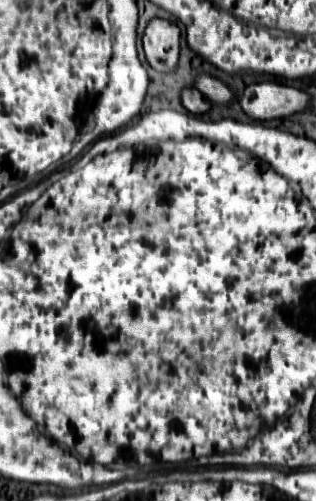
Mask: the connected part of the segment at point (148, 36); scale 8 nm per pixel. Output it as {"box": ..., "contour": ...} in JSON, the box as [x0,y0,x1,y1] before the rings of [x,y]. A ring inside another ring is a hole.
{"box":[142,18,180,74],"contour":[[[160,18],[150,20],[142,42],[146,60],[156,72],[168,74],[176,70],[180,54],[180,30],[176,24]]]}

